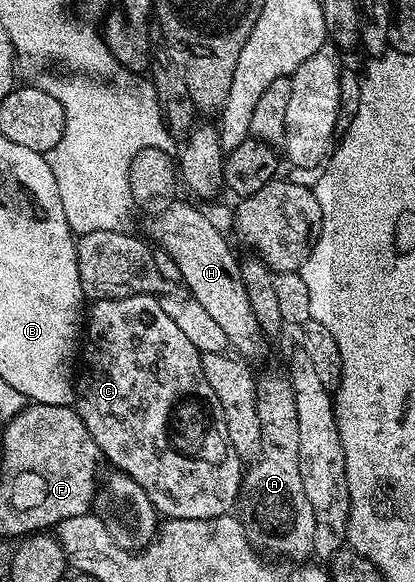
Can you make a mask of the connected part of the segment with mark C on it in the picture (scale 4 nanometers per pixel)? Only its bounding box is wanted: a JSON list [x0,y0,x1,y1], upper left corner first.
[74,294,242,519]

